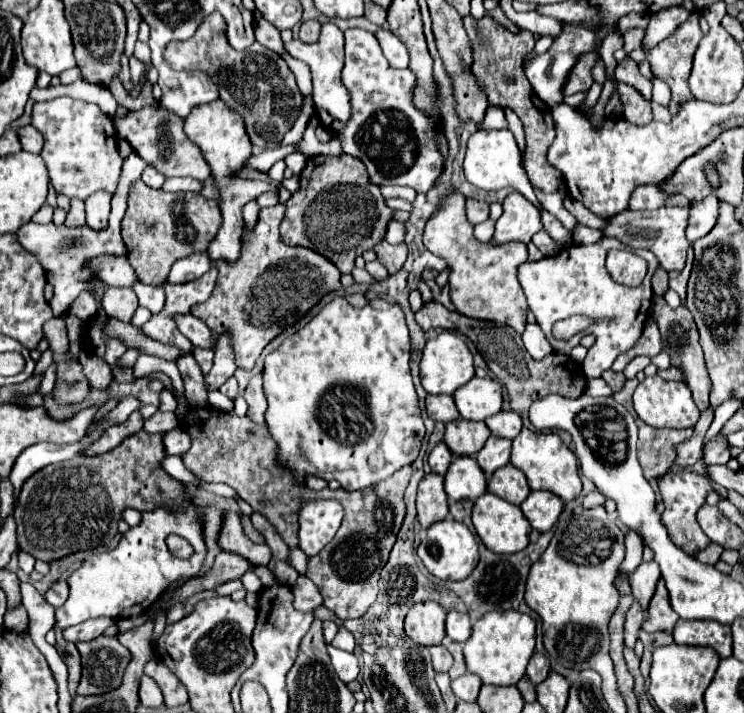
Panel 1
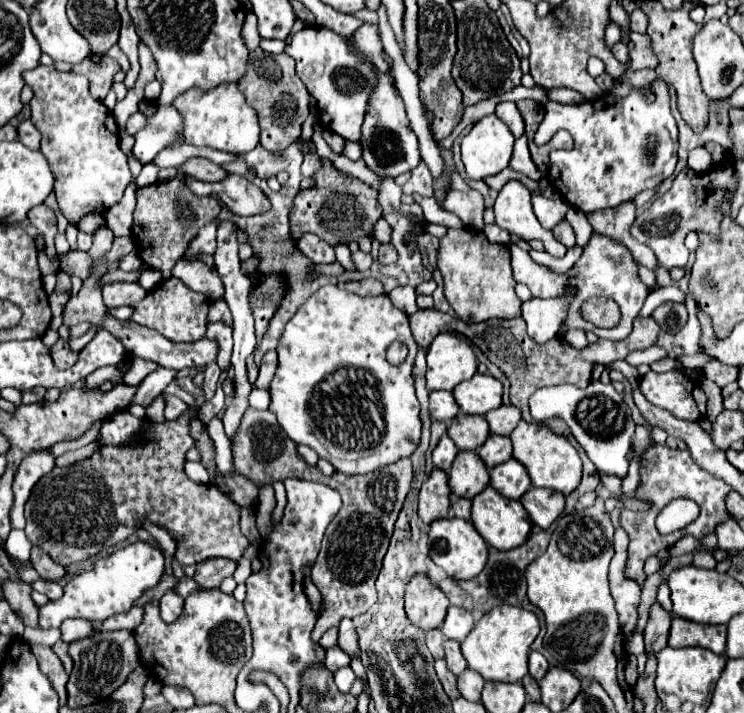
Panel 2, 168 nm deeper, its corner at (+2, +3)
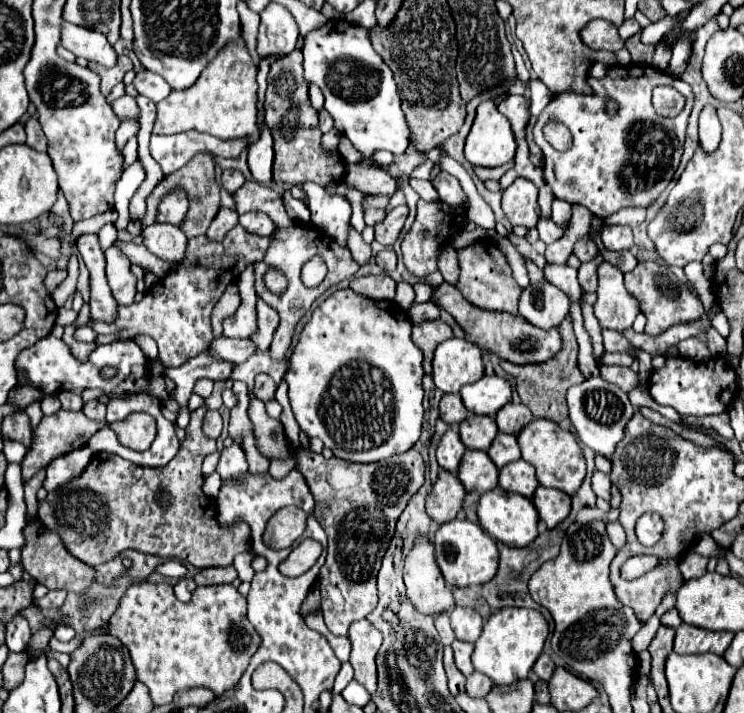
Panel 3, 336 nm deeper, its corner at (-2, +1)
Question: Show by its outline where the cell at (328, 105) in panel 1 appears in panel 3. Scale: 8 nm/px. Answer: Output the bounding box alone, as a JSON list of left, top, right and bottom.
[301,20,409,166]

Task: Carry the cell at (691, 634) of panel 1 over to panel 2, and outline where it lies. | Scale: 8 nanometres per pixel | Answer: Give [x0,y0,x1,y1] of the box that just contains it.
[669,616,727,654]

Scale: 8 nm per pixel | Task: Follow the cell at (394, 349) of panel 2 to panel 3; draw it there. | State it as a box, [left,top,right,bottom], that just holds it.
[412,320,453,374]

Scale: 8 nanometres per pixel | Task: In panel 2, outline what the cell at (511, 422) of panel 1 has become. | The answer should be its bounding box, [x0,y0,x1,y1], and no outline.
[485,404,521,436]

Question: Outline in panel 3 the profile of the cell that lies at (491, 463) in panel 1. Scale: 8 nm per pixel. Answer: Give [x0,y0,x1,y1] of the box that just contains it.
[487,434,521,468]

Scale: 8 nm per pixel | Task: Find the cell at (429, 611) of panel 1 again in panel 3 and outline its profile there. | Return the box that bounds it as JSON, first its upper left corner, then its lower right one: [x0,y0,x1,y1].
[403,540,455,614]

